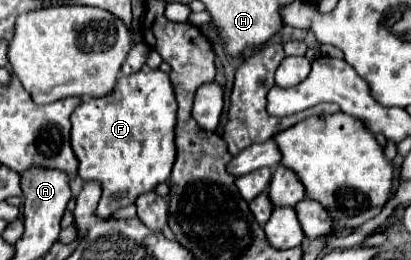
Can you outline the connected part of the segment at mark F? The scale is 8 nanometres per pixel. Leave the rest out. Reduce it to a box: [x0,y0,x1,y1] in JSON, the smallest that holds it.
[71,69,175,219]

